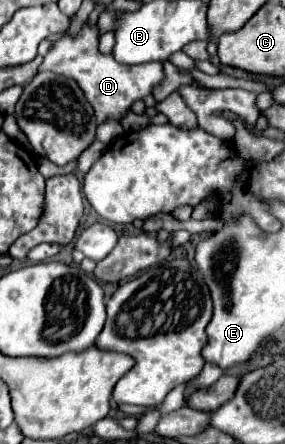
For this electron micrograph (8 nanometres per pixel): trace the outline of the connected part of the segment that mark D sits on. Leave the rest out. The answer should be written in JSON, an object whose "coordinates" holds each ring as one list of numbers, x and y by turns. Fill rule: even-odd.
{"coordinates":[[88,22,82,24,78,34,68,34,68,30,58,38,48,54,44,56,44,62,40,66,40,72,54,72,66,78,74,78,78,86,82,88,86,100,94,108,94,116,98,124,104,124,106,120,122,120,134,102,144,100,154,92,158,84,164,80,164,66,162,62,146,62,136,66,122,66,112,58,112,54,102,54,98,50,100,32,97,25,90,26]]}

